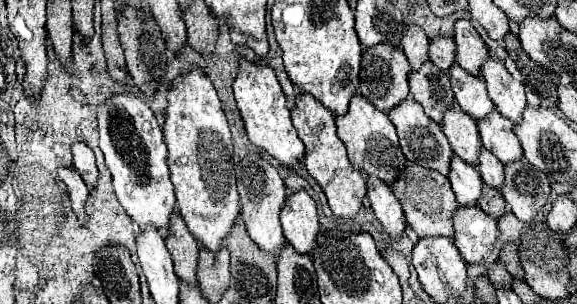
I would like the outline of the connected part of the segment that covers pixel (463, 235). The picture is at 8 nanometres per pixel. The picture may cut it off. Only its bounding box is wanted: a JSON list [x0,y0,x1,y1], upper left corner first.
[454,207,500,263]

